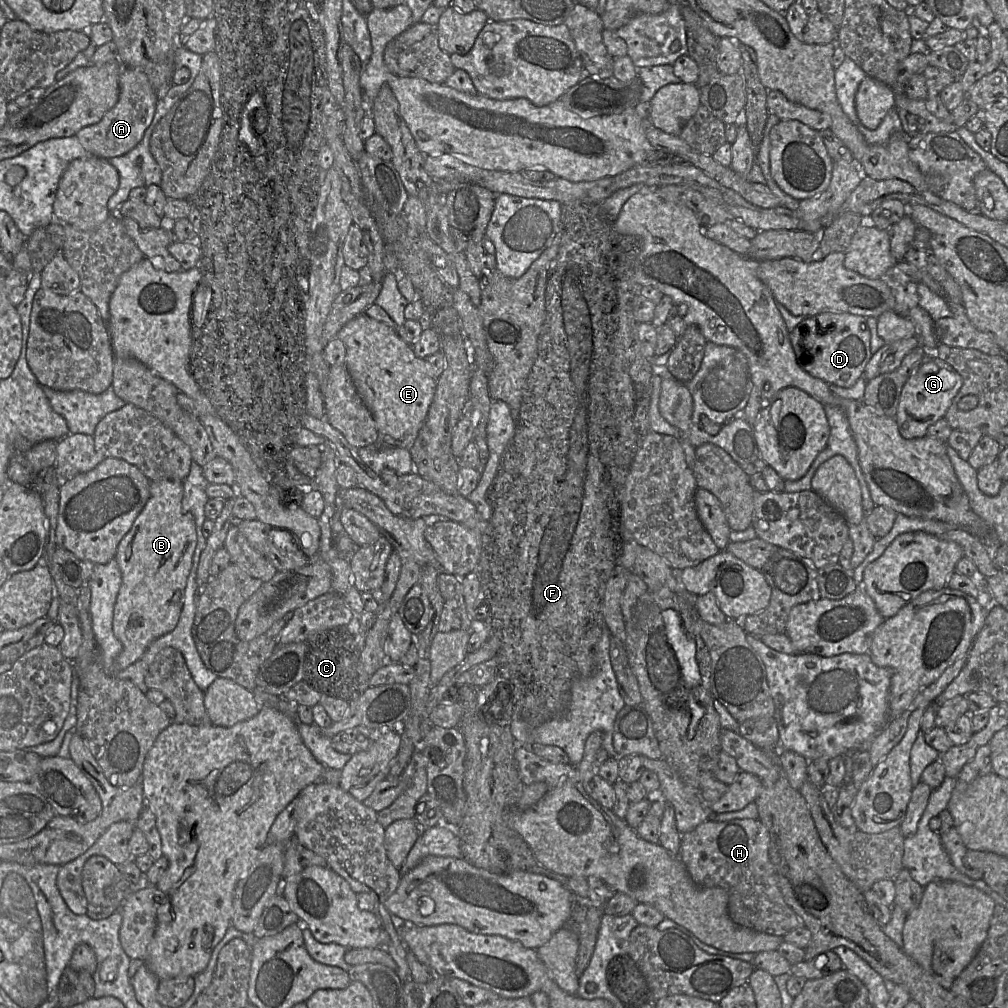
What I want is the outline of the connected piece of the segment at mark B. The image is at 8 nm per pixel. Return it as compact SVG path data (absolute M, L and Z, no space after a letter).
M151 481L146 505L118 545L115 559L122 583L114 606L113 632L123 646L116 659L119 671L138 661L154 640L171 632L179 621L197 545L196 522L182 509L183 495L183 481Z

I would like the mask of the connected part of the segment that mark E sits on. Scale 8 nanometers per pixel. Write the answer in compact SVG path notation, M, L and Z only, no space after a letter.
M364 313L346 323L337 337L346 347L345 366L358 394L371 412L378 432L383 438L409 446L424 424L437 386L437 380L431 375L426 361L414 354L411 345L403 341L396 330Z

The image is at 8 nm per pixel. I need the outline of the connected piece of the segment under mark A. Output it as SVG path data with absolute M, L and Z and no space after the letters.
M123 68L119 75L119 90L116 105L98 123L84 127L76 134L81 146L93 156L111 159L125 155L141 142L152 123L158 95L147 75L139 69Z

